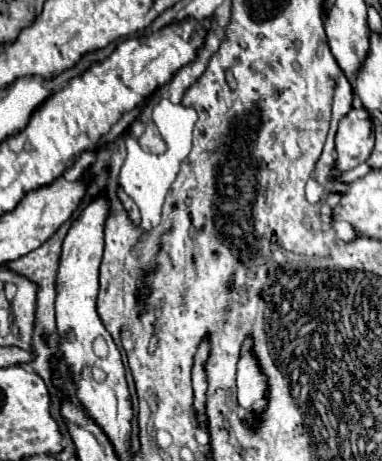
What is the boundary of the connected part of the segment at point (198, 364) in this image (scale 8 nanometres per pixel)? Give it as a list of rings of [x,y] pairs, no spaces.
[[[204,338],[198,346],[198,352],[194,356],[194,368],[192,368],[192,388],[194,388],[194,412],[198,426],[208,432],[208,416],[206,416],[206,392],[208,392],[208,382],[206,382],[206,360],[210,356],[210,340]]]

